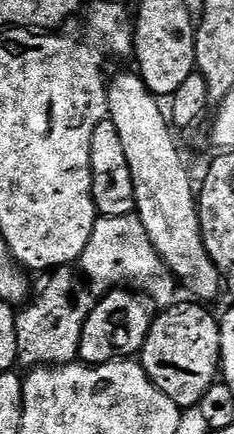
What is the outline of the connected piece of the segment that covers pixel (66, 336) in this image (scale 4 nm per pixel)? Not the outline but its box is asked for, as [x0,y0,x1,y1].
[17,268,95,371]

